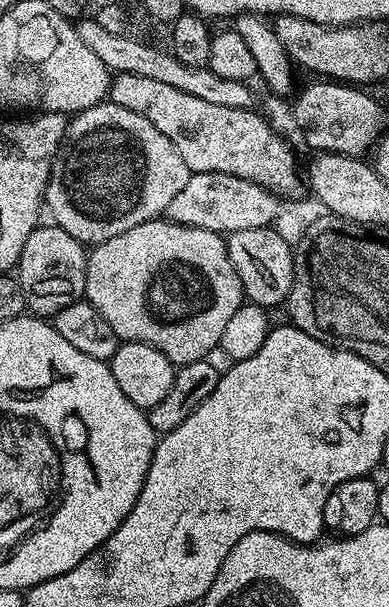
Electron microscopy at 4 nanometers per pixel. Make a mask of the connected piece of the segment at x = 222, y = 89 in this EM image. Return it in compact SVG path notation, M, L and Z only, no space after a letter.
M84 16L74 23L77 36L85 40L85 48L93 48L97 60L105 64L107 69L115 74L136 74L138 78L158 80L160 84L169 84L169 88L181 88L189 96L198 96L205 104L218 104L226 110L252 109L253 94L248 83L235 80L221 80L217 72L213 72L206 65L203 67L191 67L182 63L172 54L170 49L158 50L139 38L131 38L130 33L118 34L109 32L97 24L93 16Z

